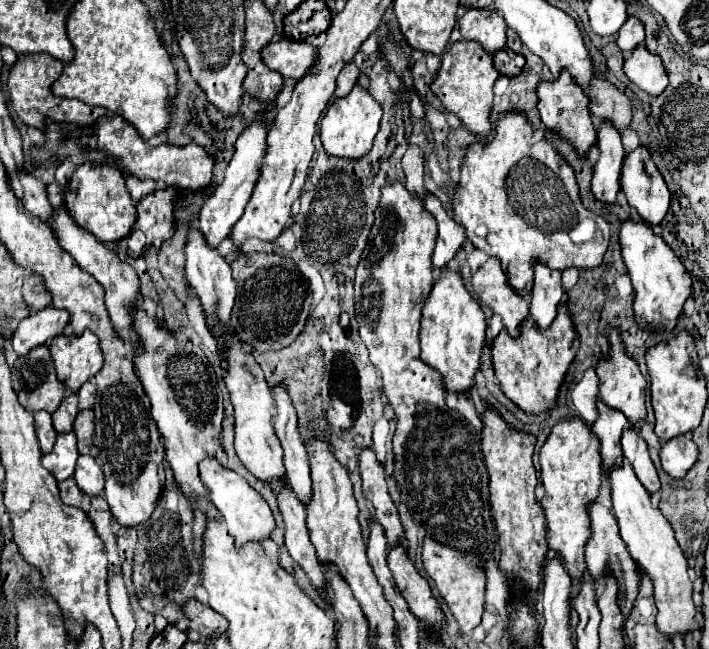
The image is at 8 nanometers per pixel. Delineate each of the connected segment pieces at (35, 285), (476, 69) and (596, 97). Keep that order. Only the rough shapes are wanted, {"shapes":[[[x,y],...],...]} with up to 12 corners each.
{"shapes":[[[40,276],[24,278],[22,298],[32,310],[50,306],[52,298]],[[476,42],[442,54],[432,92],[478,136],[490,134],[498,72]],[[602,78],[590,84],[590,112],[630,128],[630,100]]]}

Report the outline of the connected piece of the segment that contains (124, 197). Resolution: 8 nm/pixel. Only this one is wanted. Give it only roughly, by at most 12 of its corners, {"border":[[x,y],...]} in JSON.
{"border":[[80,166],[66,196],[72,218],[110,244],[126,238],[136,206],[122,172]]}

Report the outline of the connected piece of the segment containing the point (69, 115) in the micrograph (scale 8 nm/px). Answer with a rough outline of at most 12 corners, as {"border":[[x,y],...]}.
{"border":[[48,54],[12,66],[10,102],[24,124],[94,126],[104,108],[58,98],[64,64]]}

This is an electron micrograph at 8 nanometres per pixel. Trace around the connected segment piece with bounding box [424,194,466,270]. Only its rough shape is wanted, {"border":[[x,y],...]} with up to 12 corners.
{"border":[[428,194],[426,210],[438,222],[432,262],[444,270],[464,246],[466,230]]}

